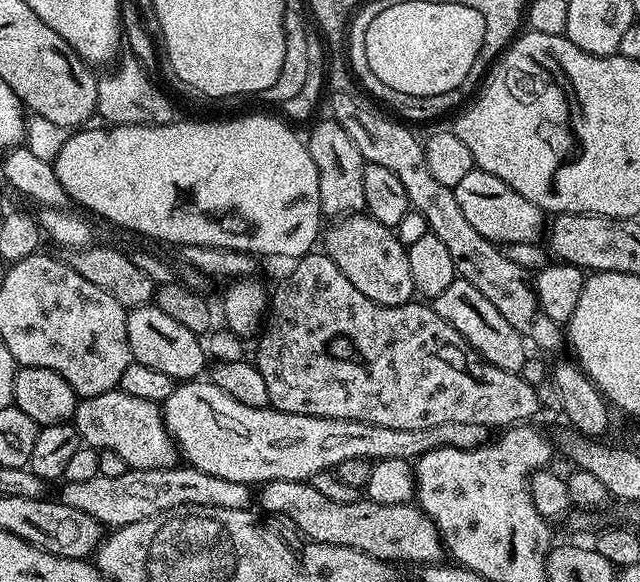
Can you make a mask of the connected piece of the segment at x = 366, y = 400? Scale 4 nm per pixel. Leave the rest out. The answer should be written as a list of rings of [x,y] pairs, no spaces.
[[[309,252],[295,263],[296,266],[284,278],[284,283],[270,294],[270,309],[266,315],[266,325],[259,335],[260,347],[256,350],[254,364],[258,372],[262,372],[262,380],[266,380],[266,392],[270,406],[282,413],[298,413],[302,416],[334,417],[346,421],[362,421],[366,424],[382,425],[392,429],[426,429],[435,425],[451,423],[478,424],[489,430],[507,428],[511,425],[525,423],[532,420],[542,407],[538,400],[536,387],[522,380],[517,371],[504,370],[494,367],[487,362],[480,353],[468,343],[431,305],[420,300],[411,300],[403,306],[380,306],[374,300],[367,299],[342,274],[342,269],[334,260],[330,260],[323,252]]]

